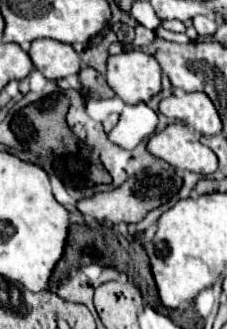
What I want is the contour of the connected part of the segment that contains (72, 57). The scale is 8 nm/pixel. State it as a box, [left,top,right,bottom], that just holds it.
[29,39,79,81]

